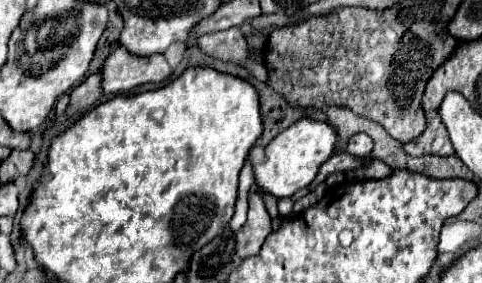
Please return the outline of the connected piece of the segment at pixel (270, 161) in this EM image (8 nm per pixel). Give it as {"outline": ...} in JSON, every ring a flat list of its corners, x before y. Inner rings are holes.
{"outline":[[299,119,283,133,279,133,267,147,265,147,265,161,261,165,253,165,255,181,259,189,275,195,277,199,285,199,295,195,299,189,305,189,319,173,319,167,333,157,337,147,337,131,327,121,313,121,313,119]]}

